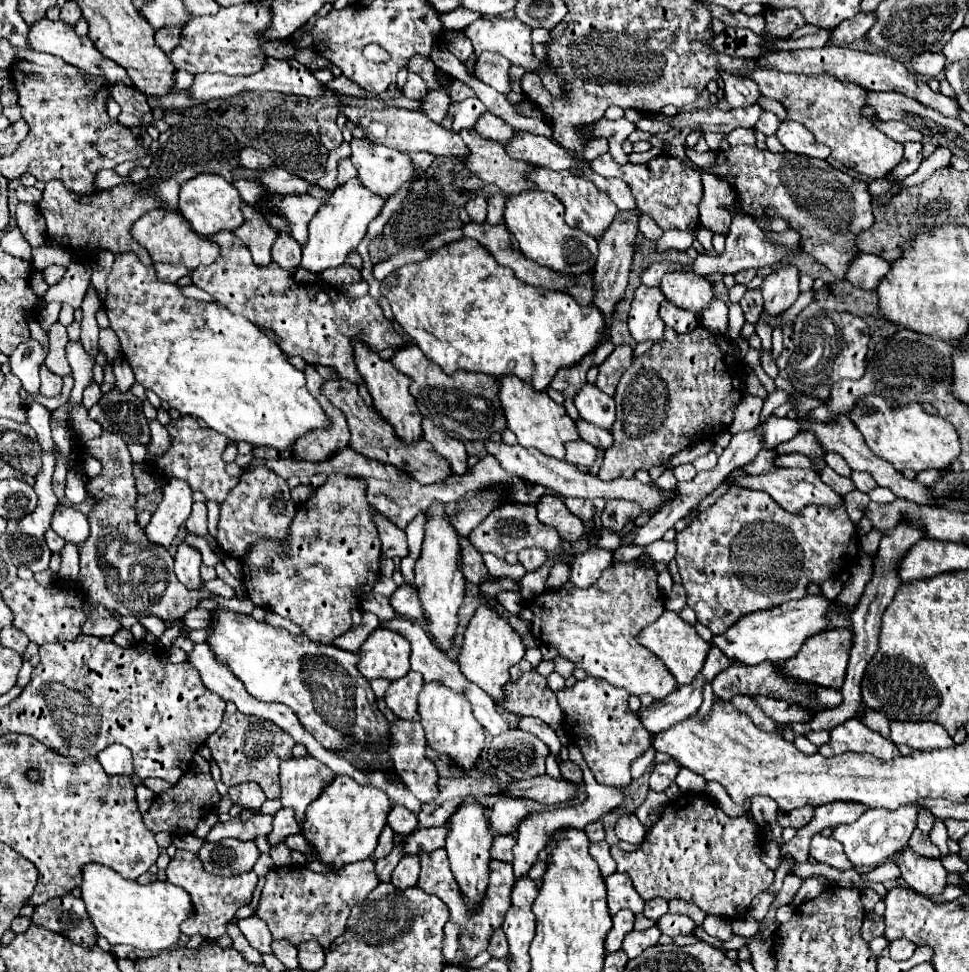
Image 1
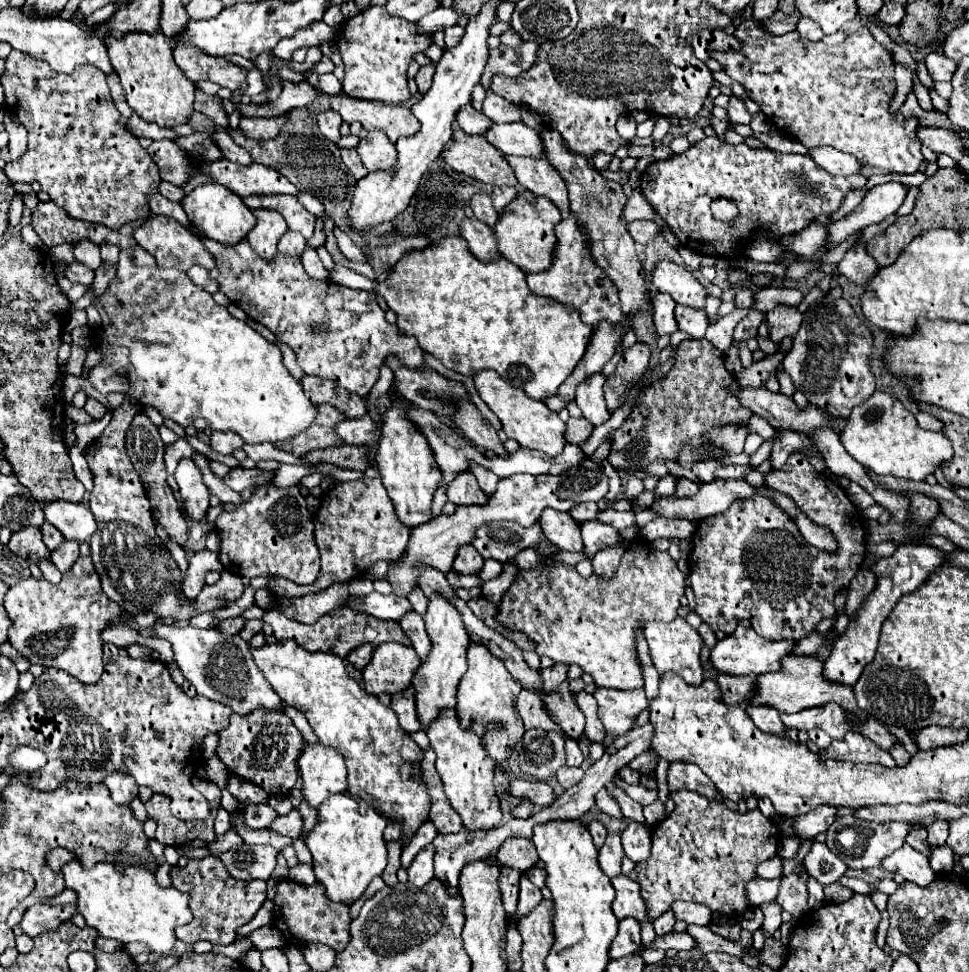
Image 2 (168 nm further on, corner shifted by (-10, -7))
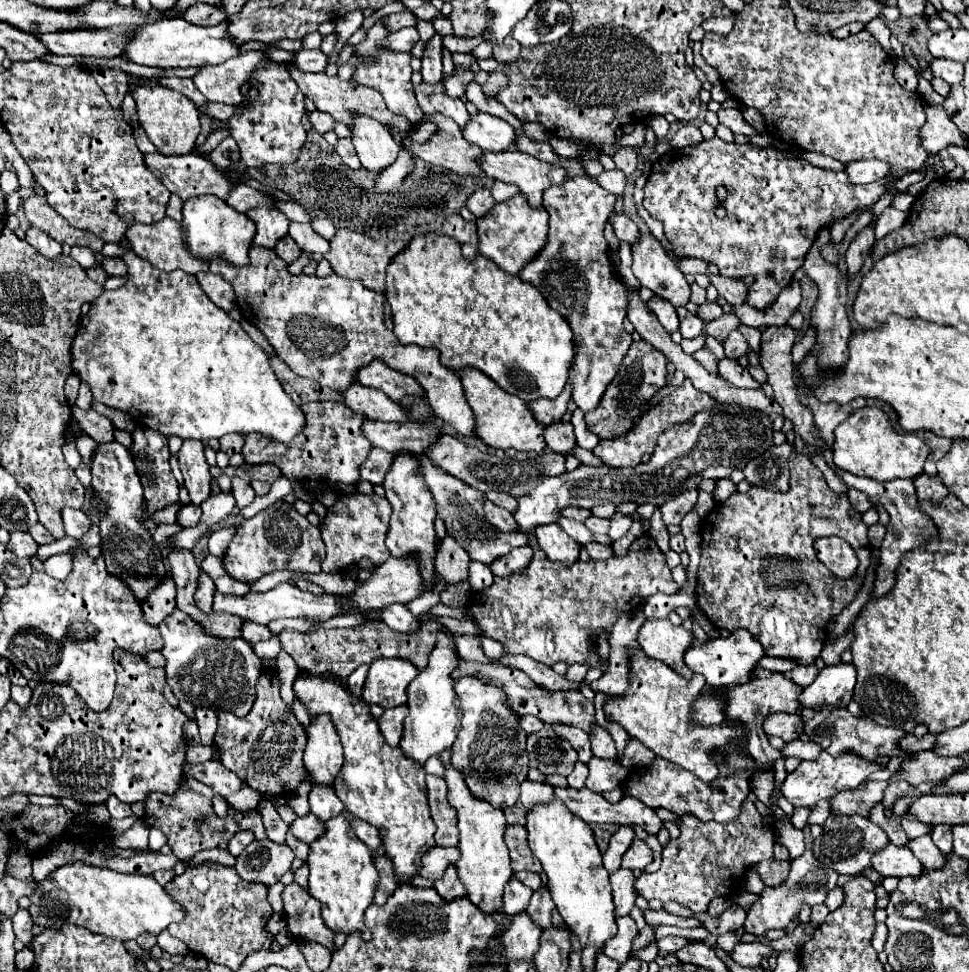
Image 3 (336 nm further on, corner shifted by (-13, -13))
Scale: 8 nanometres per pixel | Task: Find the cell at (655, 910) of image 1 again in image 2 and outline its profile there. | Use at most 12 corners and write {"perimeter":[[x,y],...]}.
{"perimeter":[[666,911],[654,921],[656,935],[672,931],[674,911]]}

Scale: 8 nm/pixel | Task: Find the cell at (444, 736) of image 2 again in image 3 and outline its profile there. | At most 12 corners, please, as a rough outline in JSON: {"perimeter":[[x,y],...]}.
{"perimeter":[[445,763],[459,817],[455,869],[483,913],[503,909],[513,877],[501,809],[477,801]]}

